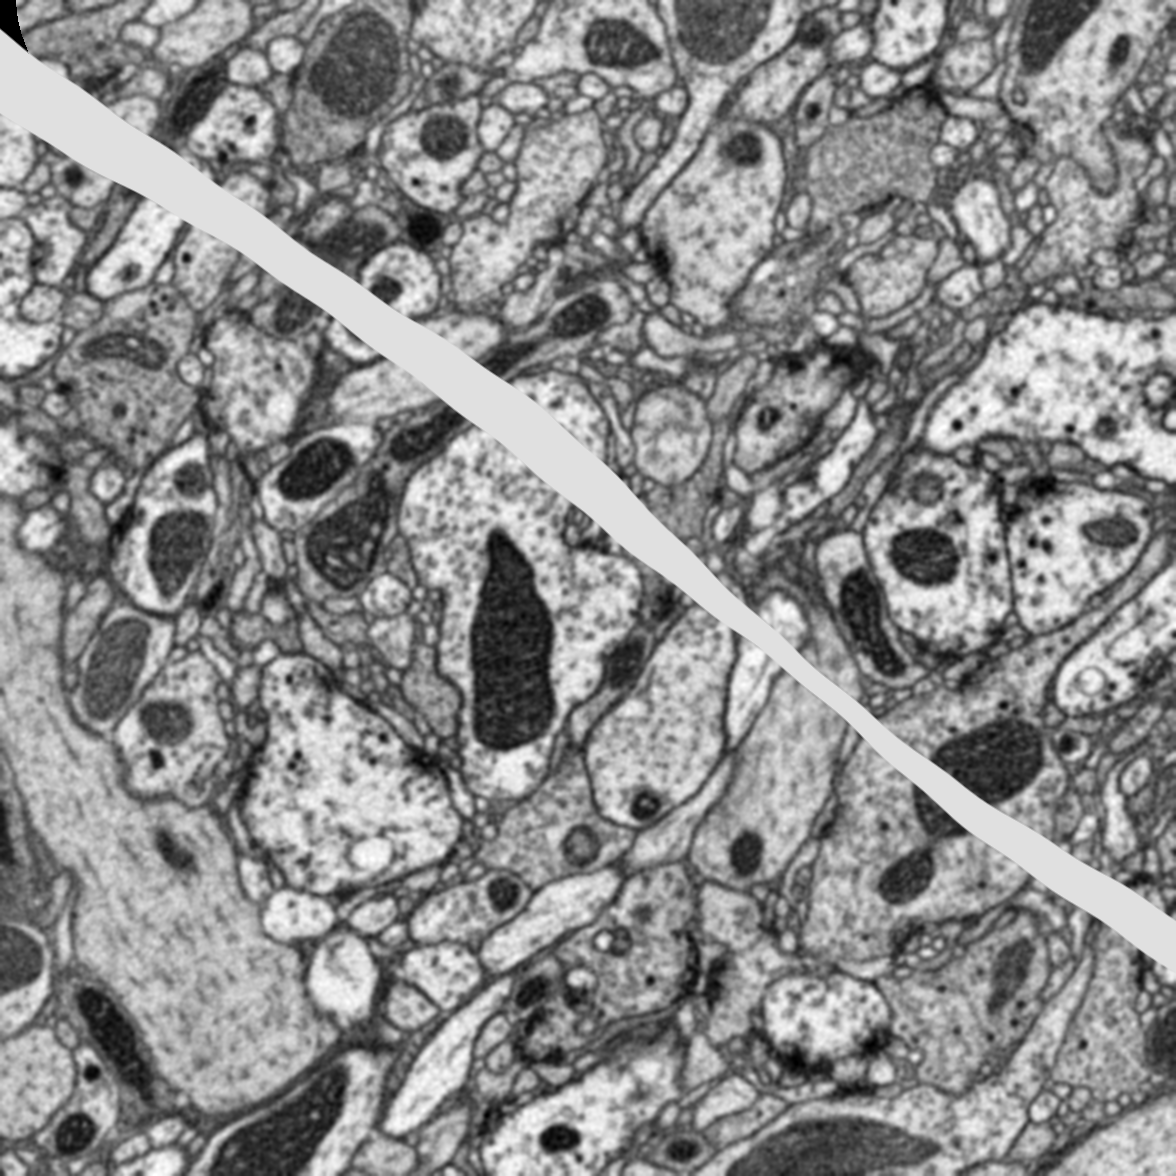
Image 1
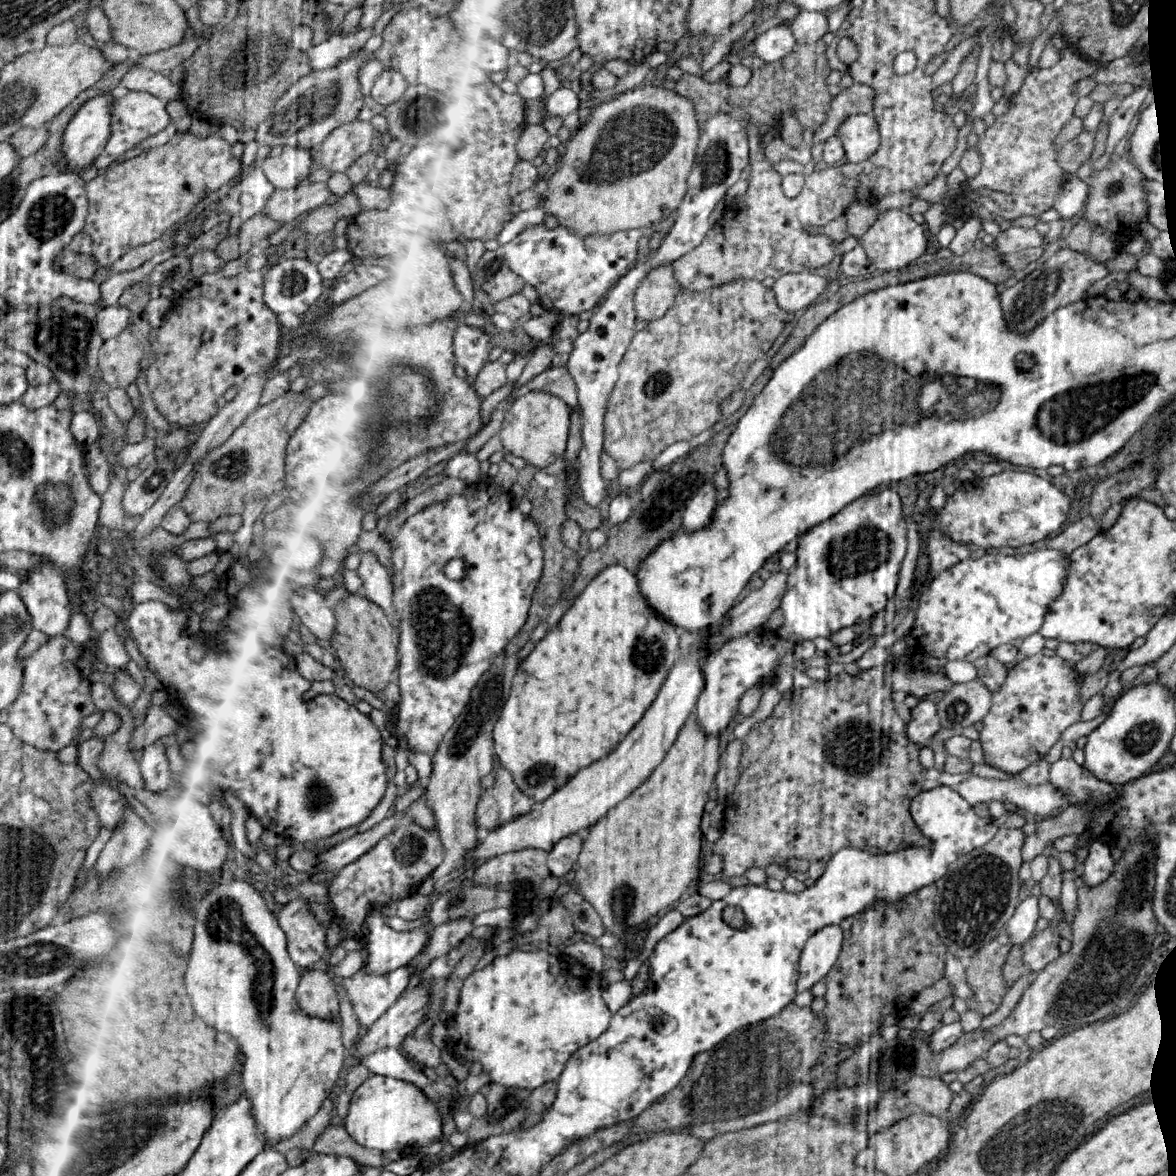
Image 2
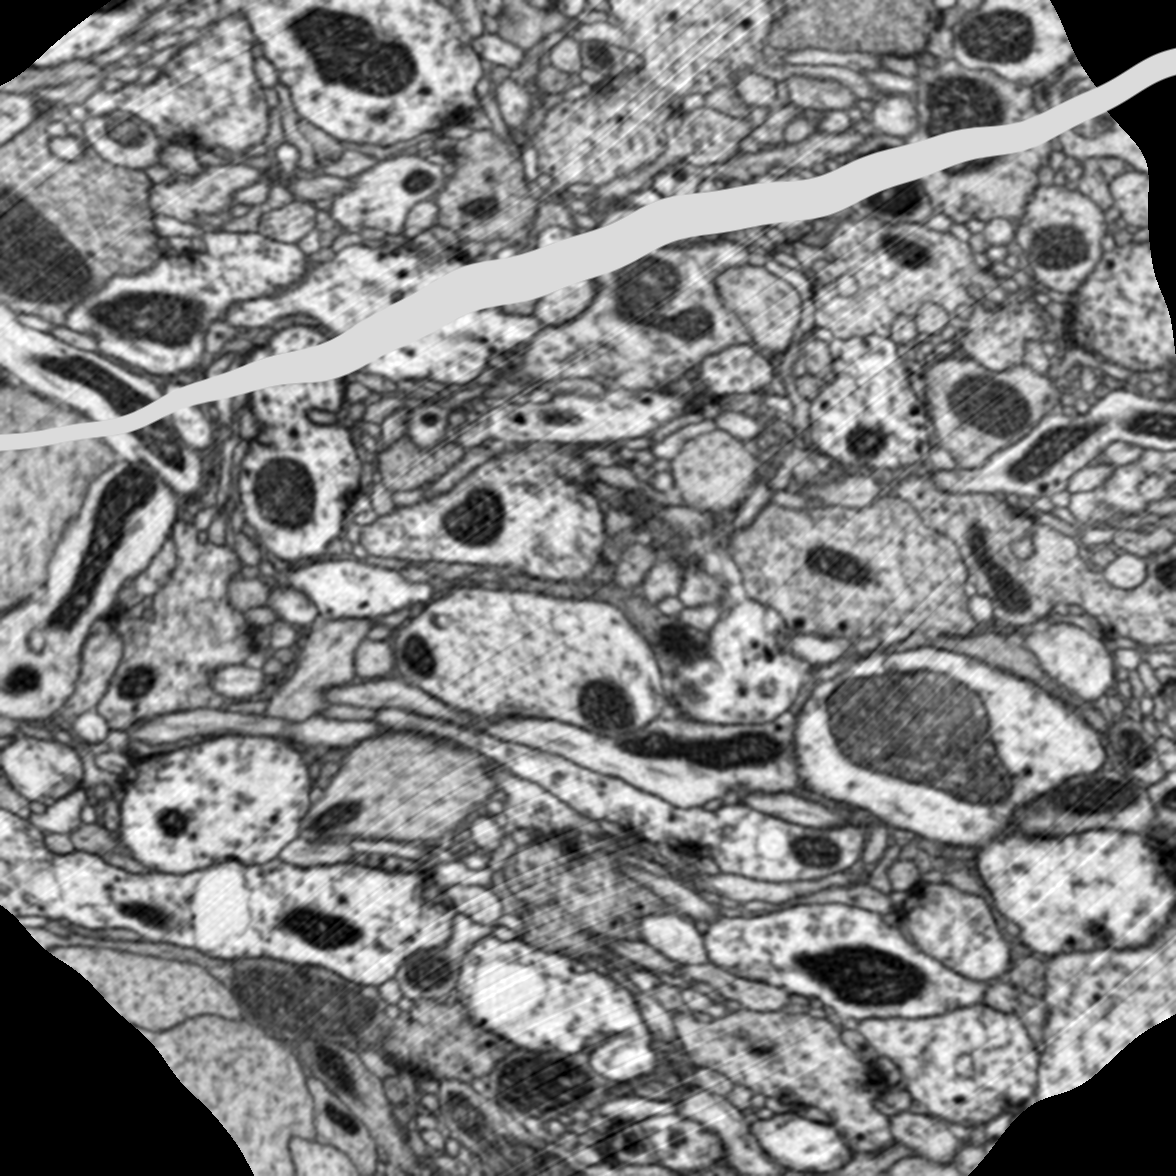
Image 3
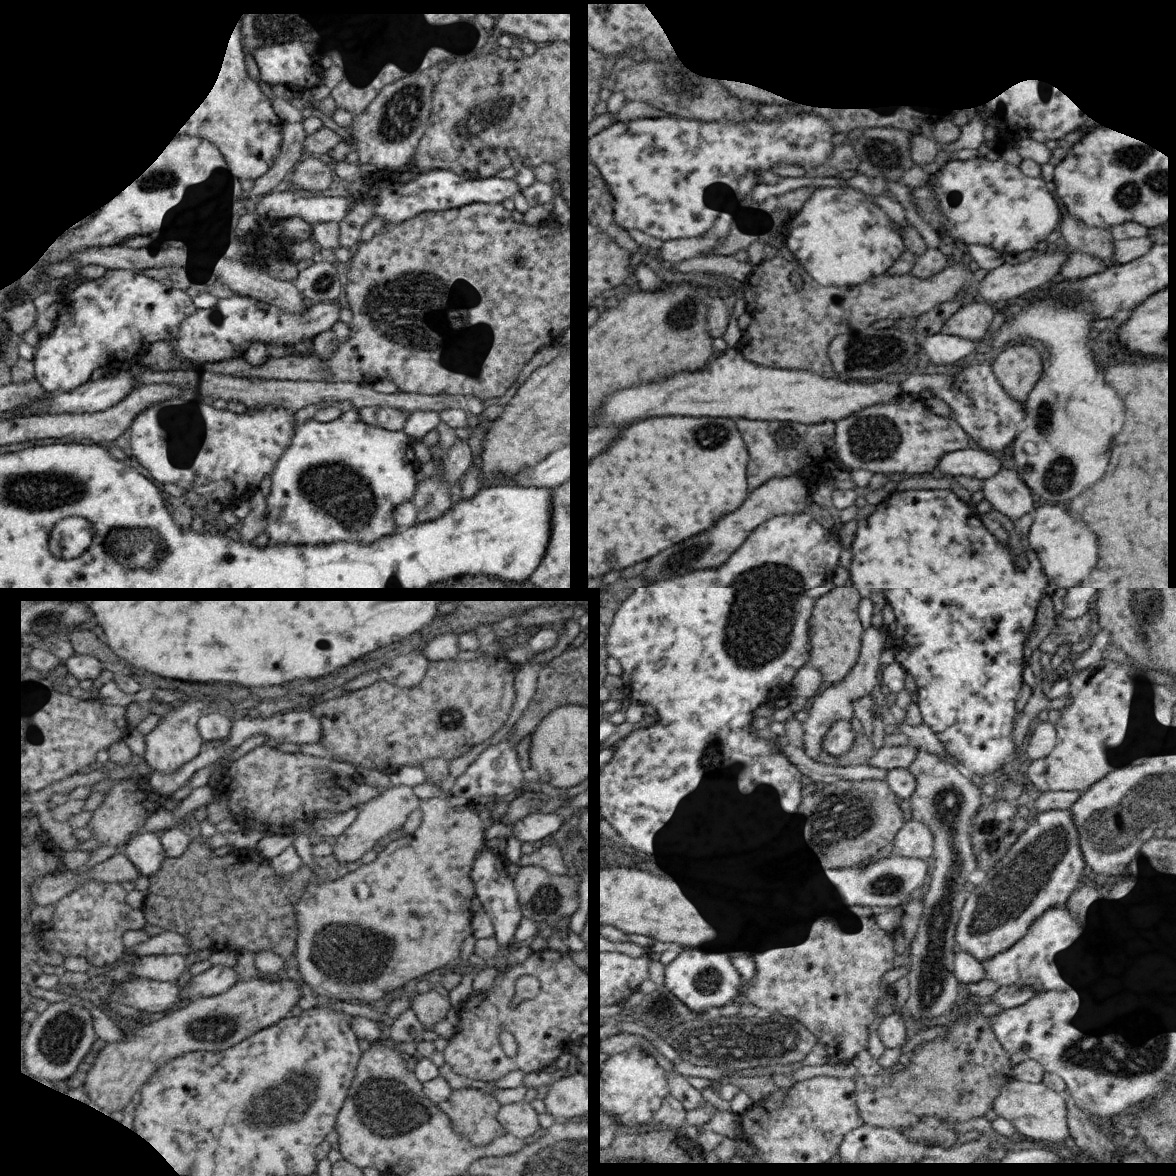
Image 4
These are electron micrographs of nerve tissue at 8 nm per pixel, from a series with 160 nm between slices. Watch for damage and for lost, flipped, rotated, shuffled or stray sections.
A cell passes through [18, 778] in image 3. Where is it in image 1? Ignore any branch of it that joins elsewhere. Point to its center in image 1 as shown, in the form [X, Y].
[559, 1143]

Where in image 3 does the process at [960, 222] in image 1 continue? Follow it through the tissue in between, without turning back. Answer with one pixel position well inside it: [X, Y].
[1077, 659]

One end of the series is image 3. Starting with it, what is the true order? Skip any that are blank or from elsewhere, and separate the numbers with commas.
3, 2, 4, 1

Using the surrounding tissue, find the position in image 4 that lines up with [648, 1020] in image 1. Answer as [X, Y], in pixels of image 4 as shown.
[814, 257]

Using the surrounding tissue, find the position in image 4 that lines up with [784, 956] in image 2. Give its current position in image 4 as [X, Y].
[601, 156]

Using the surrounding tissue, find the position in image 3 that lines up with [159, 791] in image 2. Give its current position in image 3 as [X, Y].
[205, 333]

